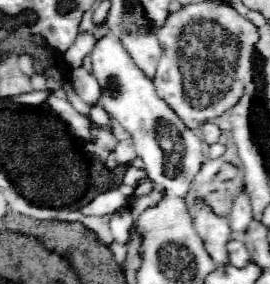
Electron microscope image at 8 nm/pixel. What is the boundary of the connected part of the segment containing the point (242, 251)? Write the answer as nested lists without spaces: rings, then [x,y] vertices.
[[[230,240],[228,242],[228,254],[230,254],[230,264],[236,266],[236,268],[244,268],[246,264],[252,262],[252,256],[250,256],[248,248],[240,240]]]

